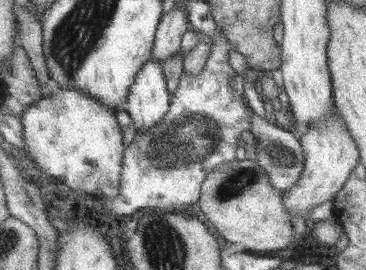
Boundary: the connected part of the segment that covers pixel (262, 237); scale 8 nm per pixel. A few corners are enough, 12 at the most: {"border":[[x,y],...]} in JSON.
{"border":[[258,161],[218,167],[200,211],[228,243],[296,243],[284,193]]}

